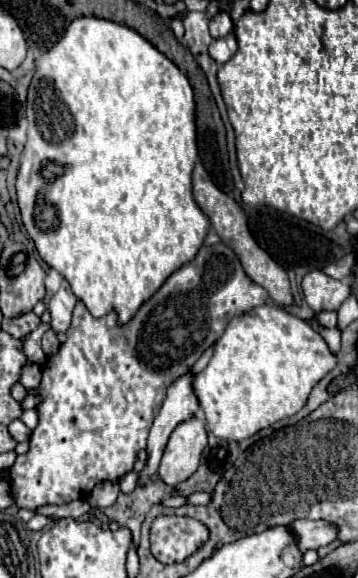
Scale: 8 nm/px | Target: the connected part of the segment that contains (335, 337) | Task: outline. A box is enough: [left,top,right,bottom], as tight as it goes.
[309,317,341,353]

